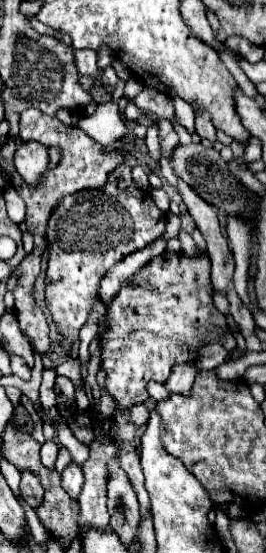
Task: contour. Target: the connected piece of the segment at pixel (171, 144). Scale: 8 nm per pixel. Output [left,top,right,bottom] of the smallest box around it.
[159,132,179,156]

